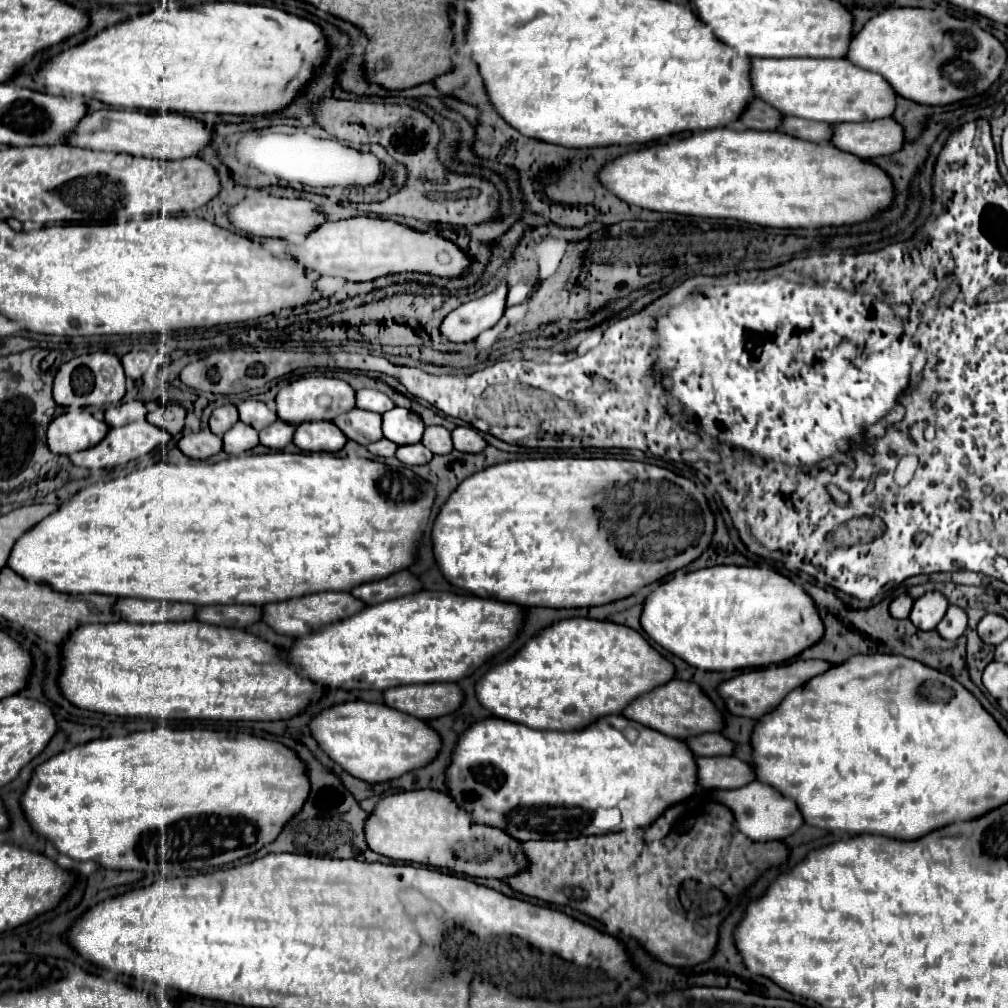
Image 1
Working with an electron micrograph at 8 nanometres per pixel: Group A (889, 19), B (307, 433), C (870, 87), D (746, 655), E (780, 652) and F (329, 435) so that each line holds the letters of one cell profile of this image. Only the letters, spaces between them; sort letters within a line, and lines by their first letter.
A
B F
C
D E

